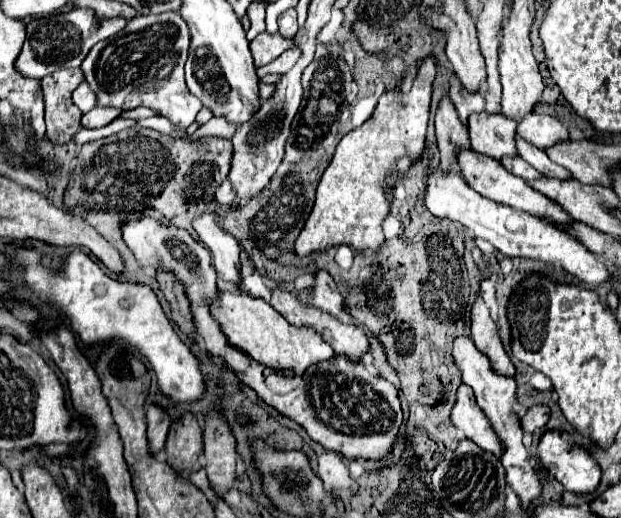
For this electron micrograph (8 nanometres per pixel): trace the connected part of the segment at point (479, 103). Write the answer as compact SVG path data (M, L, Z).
M452 77L450 81L450 93L448 93L450 101L454 103L460 121L466 125L466 117L470 117L470 113L480 113L484 111L484 97L480 93L468 93L460 81L456 77Z

